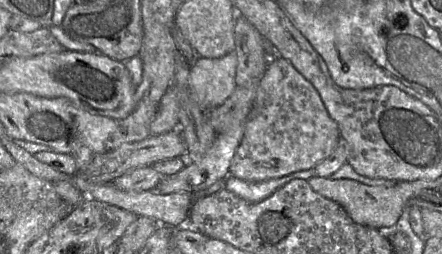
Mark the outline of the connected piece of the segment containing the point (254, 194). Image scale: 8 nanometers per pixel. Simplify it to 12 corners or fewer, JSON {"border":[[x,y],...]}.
{"border":[[314,169],[261,182],[231,175],[225,188],[250,203],[271,196],[293,179],[308,181]]}

